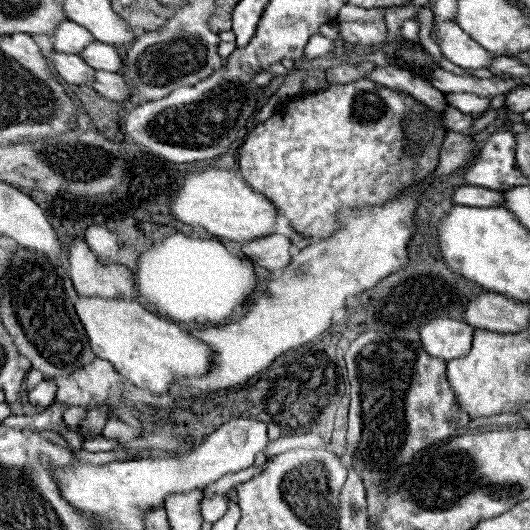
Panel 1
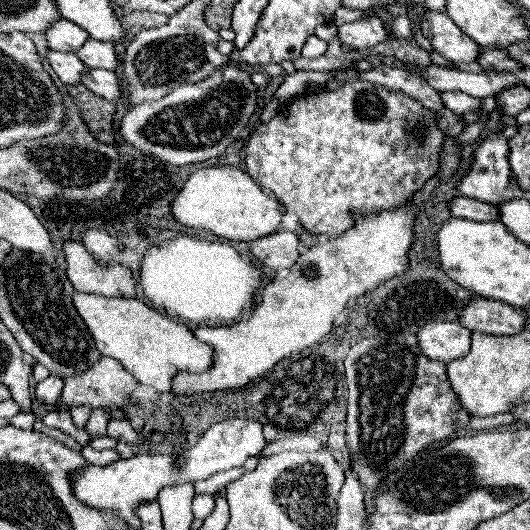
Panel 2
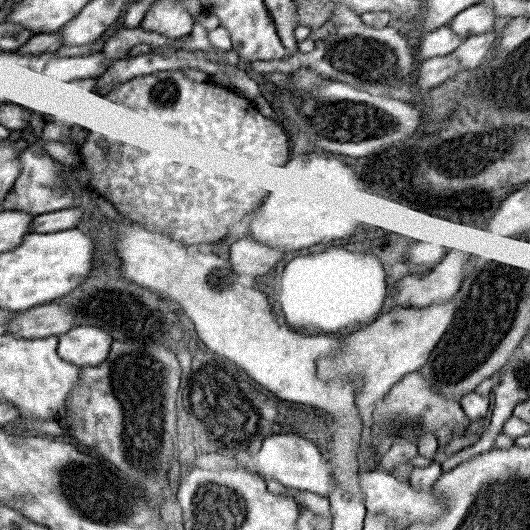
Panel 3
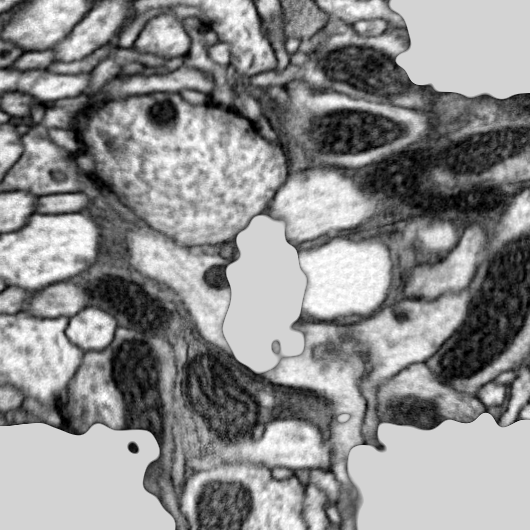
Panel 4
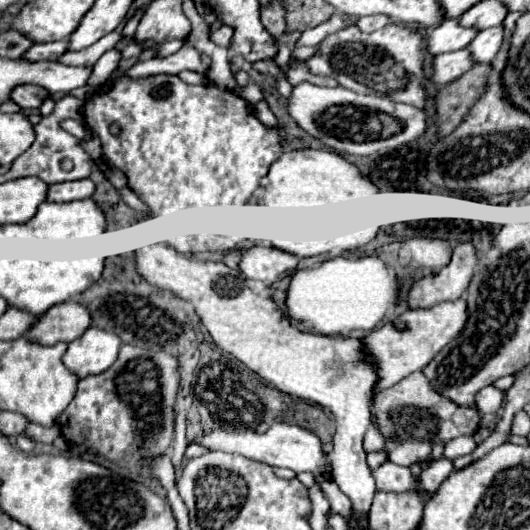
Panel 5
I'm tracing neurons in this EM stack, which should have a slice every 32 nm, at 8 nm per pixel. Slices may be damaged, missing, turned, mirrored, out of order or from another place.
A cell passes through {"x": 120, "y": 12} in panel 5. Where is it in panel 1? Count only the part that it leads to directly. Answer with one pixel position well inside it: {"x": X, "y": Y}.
{"x": 456, "y": 47}

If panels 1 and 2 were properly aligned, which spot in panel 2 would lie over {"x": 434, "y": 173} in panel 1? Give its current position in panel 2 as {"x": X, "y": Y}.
{"x": 434, "y": 181}

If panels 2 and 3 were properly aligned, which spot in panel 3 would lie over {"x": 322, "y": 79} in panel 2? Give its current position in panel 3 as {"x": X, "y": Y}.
{"x": 210, "y": 70}

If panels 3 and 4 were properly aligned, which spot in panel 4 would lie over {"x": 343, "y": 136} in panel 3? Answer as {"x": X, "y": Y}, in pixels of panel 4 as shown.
{"x": 340, "y": 148}

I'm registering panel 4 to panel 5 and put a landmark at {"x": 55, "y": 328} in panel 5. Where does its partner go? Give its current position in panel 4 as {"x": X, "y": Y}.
{"x": 57, "y": 303}

